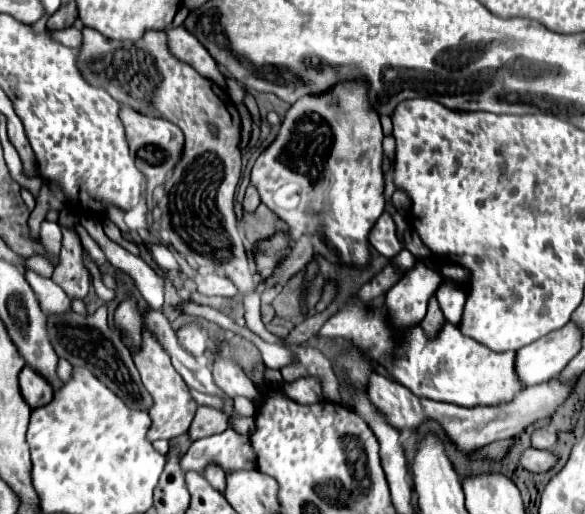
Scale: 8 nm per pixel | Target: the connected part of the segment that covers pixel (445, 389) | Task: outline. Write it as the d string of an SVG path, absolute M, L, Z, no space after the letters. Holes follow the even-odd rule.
M351 296L345 306L323 324L317 336L345 338L347 342L363 350L373 362L383 366L393 380L409 388L415 396L467 408L509 402L521 390L521 384L515 376L515 352L493 352L473 338L463 336L459 328L449 322L439 328L441 322L445 322L445 318L435 298L431 298L429 302L423 326L415 324L397 330L389 322L385 306L371 308L359 296ZM423 328L427 332L433 332L435 336L429 338Z

